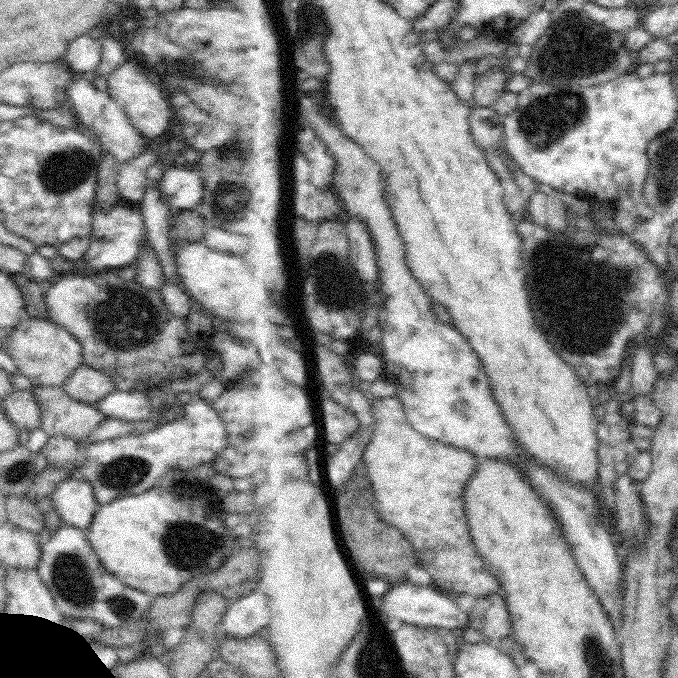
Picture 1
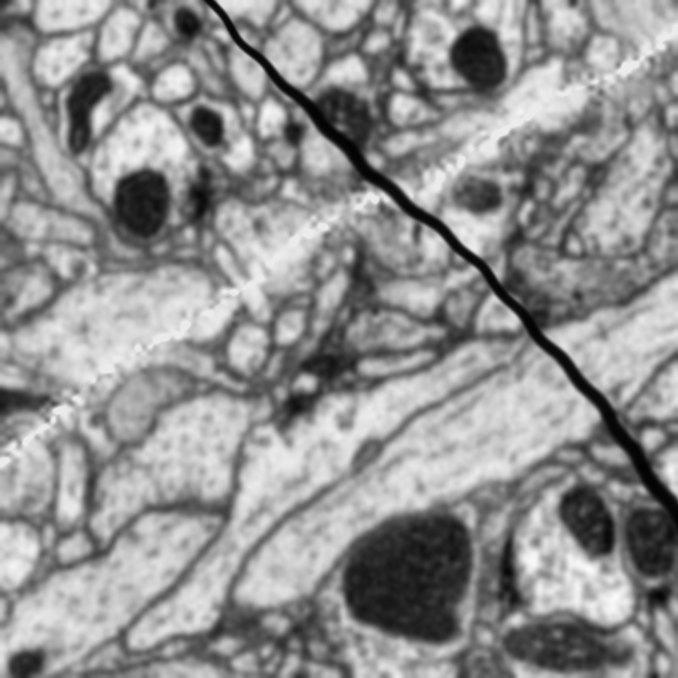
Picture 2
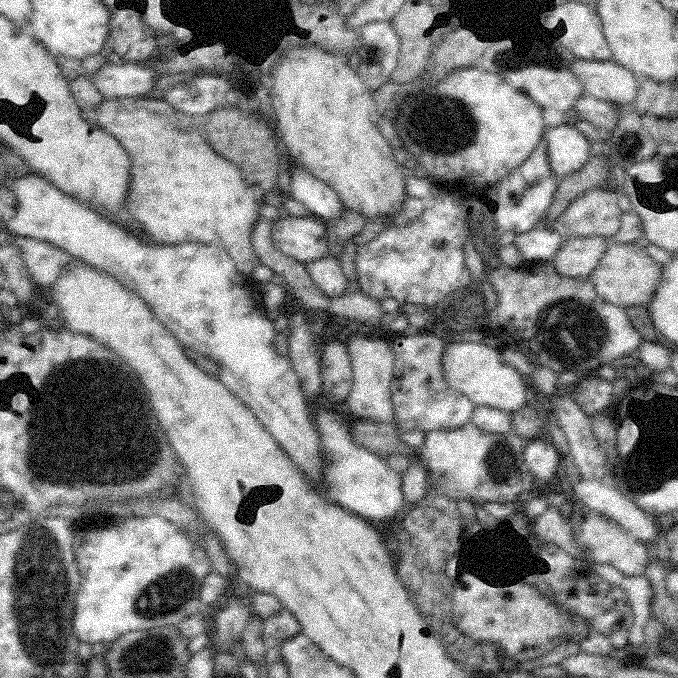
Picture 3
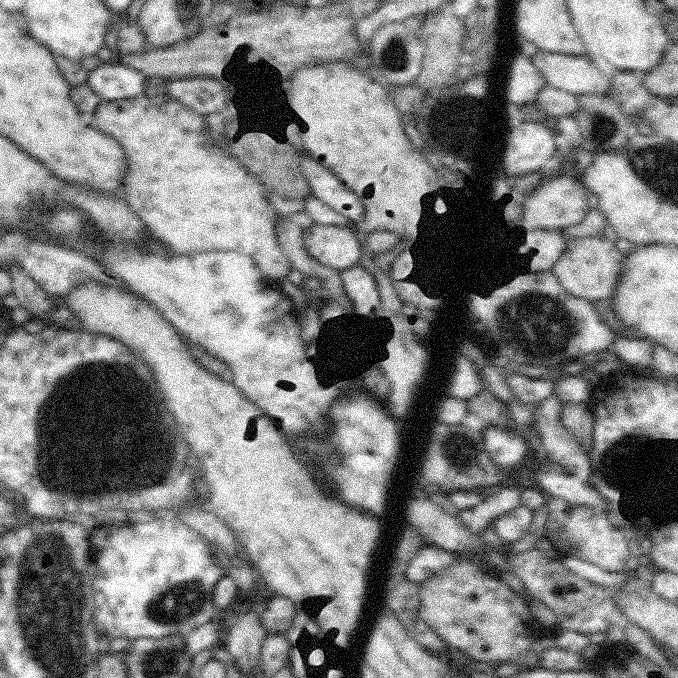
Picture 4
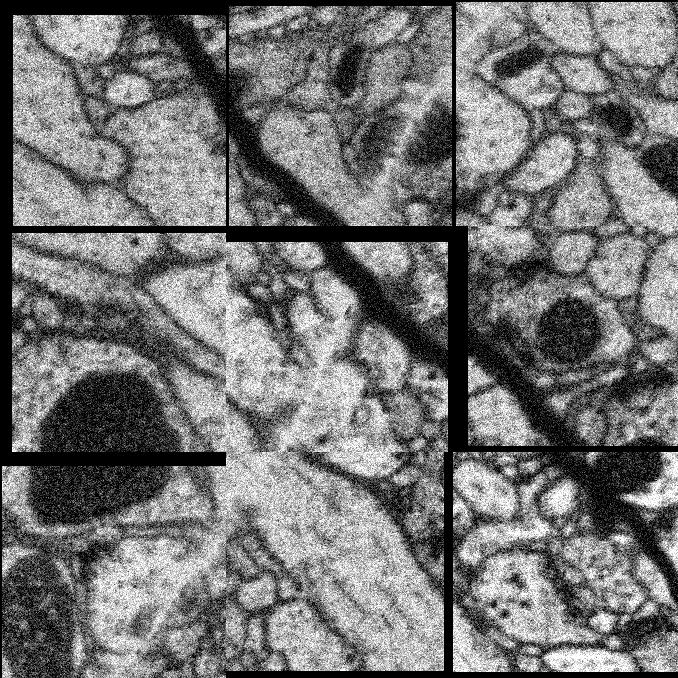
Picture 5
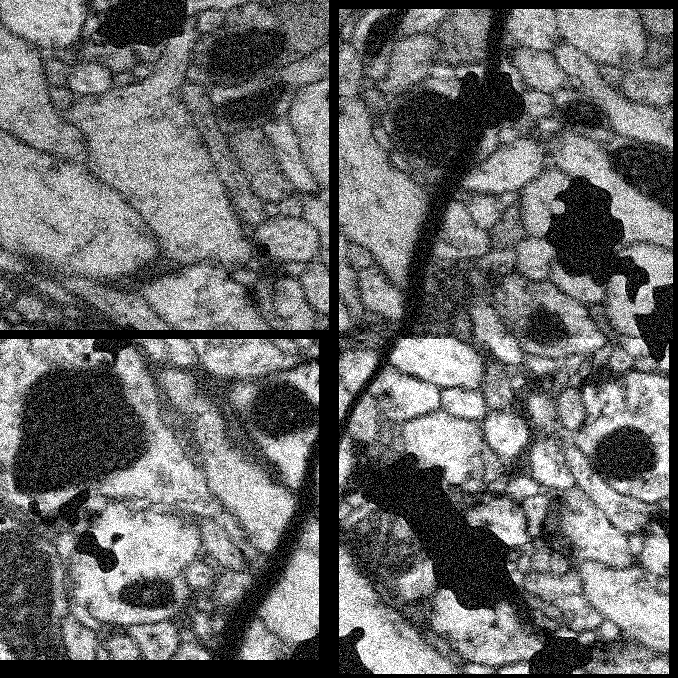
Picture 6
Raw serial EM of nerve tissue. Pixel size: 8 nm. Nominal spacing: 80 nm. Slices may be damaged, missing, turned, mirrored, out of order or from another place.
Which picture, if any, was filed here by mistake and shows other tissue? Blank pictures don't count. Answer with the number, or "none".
none

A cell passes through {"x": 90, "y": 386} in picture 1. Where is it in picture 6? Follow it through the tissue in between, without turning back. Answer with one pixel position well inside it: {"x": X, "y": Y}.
{"x": 533, "y": 257}

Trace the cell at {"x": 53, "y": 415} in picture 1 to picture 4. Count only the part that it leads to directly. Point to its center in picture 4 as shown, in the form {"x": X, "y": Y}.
{"x": 561, "y": 205}

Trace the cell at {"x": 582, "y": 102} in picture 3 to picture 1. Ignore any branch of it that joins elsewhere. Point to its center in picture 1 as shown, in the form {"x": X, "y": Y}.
{"x": 25, "y": 514}

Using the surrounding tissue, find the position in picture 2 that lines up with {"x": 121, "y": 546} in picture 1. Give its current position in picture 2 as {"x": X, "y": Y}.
{"x": 133, "y": 130}

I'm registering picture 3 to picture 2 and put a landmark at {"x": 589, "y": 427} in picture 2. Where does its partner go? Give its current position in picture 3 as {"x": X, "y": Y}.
{"x": 261, "y": 578}

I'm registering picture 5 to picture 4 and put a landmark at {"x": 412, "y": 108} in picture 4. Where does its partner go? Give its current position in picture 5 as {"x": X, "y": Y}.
{"x": 358, "y": 135}

